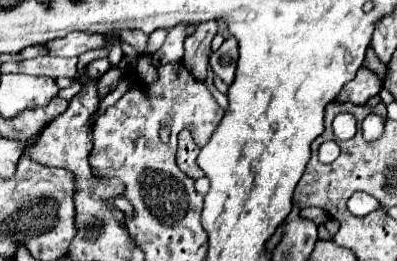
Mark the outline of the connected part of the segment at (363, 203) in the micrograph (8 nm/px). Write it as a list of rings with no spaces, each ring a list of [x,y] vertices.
[[[357,191],[347,201],[348,210],[355,216],[365,216],[380,208],[379,201],[371,195]]]

